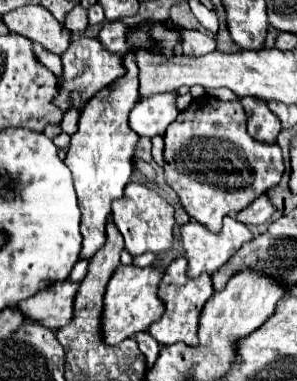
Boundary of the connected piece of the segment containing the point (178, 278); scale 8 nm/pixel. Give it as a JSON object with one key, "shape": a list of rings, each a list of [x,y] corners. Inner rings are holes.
{"shape":[[[179,257],[175,261],[171,261],[165,271],[163,271],[163,279],[159,281],[159,291],[157,297],[163,301],[165,313],[163,317],[149,325],[147,333],[159,343],[159,345],[173,345],[173,343],[185,343],[195,347],[197,345],[197,321],[199,321],[199,313],[205,305],[205,301],[213,295],[213,285],[211,285],[211,277],[207,273],[201,273],[201,277],[189,279],[185,275],[187,271],[187,261],[185,257]]]}

